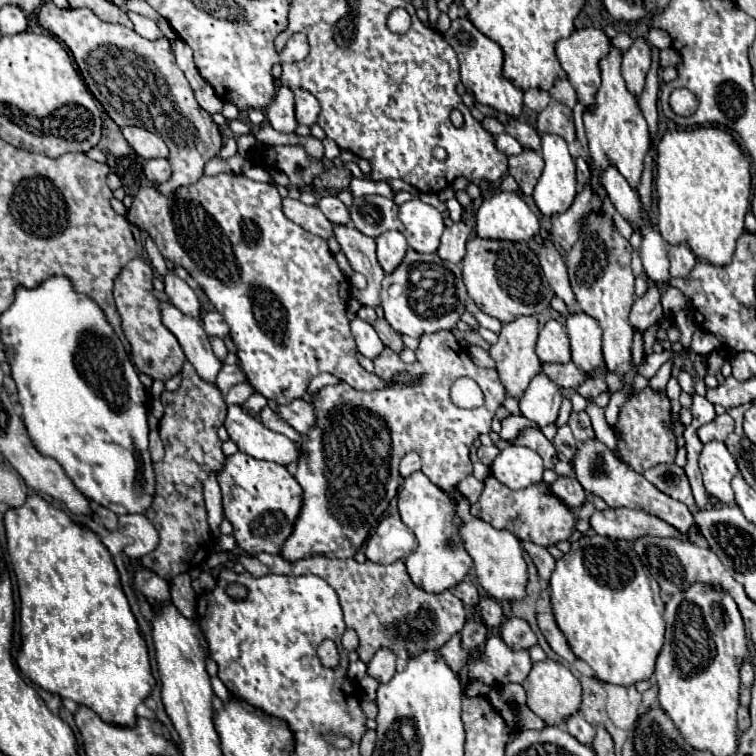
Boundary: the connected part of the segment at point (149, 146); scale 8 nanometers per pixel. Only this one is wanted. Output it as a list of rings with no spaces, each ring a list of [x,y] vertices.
[[[123,127],[123,137],[127,139],[127,143],[133,147],[133,151],[137,155],[141,155],[143,159],[155,159],[155,157],[167,157],[169,149],[163,143],[163,139],[147,129],[141,127]]]

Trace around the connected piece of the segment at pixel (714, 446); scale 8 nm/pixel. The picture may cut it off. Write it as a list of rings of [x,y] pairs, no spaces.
[[[705,443],[699,455],[699,467],[707,493],[721,503],[733,503],[733,489],[729,483],[737,473],[737,463],[735,457],[727,451],[725,443]]]

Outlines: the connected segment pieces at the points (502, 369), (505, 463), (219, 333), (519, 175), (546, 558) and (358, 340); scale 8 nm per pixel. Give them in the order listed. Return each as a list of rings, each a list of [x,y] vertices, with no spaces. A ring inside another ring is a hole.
[[[523,315],[517,317],[515,321],[503,325],[501,333],[499,333],[499,341],[489,349],[489,355],[493,357],[493,361],[497,363],[497,373],[501,377],[501,383],[505,387],[505,391],[519,399],[521,393],[525,391],[525,385],[529,385],[529,381],[539,373],[541,363],[539,357],[535,355],[535,341],[539,335],[539,321],[533,315]]]
[[[507,445],[491,465],[491,473],[509,489],[525,489],[543,479],[541,457],[521,445]]]
[[[211,311],[211,313],[207,313],[203,317],[203,327],[205,327],[207,335],[211,335],[211,337],[225,337],[225,335],[229,335],[229,325],[221,317],[221,313],[217,313],[217,311]]]
[[[523,149],[523,153],[509,157],[507,165],[509,165],[509,175],[513,175],[515,181],[519,183],[521,193],[531,195],[543,169],[541,153],[533,149]]]
[[[521,541],[521,545],[523,545],[523,549],[529,553],[529,557],[533,559],[533,563],[535,563],[535,567],[537,567],[537,571],[539,571],[539,577],[543,579],[543,581],[549,581],[549,577],[551,577],[551,573],[553,573],[553,569],[555,569],[555,559],[553,559],[553,555],[545,549],[545,547],[537,547],[537,545],[533,545],[533,543],[525,543],[525,541]]]
[[[355,317],[351,321],[351,333],[353,333],[353,339],[355,339],[355,345],[357,345],[359,353],[363,353],[369,359],[373,359],[373,357],[377,357],[377,353],[381,353],[383,343],[377,337],[375,329],[367,321]]]

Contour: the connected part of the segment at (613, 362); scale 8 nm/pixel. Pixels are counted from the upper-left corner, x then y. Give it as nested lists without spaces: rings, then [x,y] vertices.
[[[593,211],[583,217],[579,239],[565,259],[579,309],[601,323],[605,365],[613,373],[623,373],[625,383],[631,383],[635,375],[631,365],[633,329],[629,329],[629,309],[635,301],[635,275],[631,271],[631,253],[631,243],[617,231],[613,219],[607,213]]]

